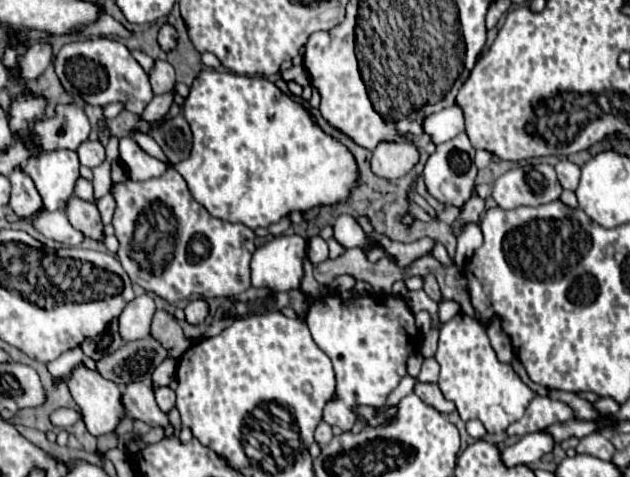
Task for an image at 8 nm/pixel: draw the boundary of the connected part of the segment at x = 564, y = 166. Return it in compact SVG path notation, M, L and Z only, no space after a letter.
M562 159L556 165L556 173L558 173L558 181L562 183L564 189L574 191L578 187L578 181L580 181L580 167L578 165L570 163L568 159Z

